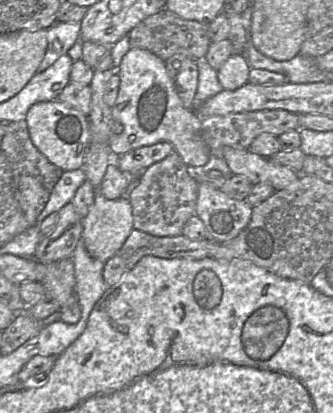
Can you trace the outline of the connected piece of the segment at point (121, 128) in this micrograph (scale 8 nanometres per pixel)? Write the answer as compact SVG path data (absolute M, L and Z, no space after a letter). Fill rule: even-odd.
M130 48L116 73L120 77L119 93L111 108L115 134L109 142L114 158L143 146L169 142L187 166L201 167L210 157L202 138L201 120L193 109L184 107L171 80L165 61L148 50Z

